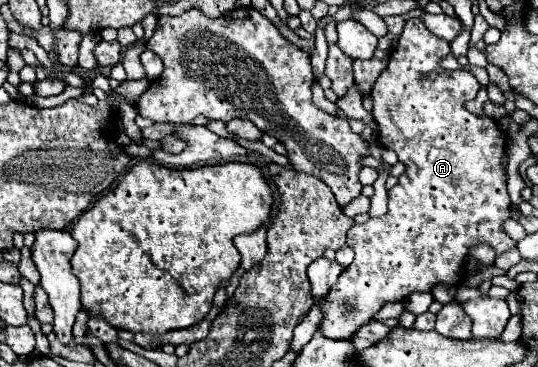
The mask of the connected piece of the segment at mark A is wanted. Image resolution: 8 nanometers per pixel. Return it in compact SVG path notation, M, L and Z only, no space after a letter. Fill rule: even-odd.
M414 17L410 21L406 21L404 25L404 31L400 35L400 41L396 45L396 51L390 55L390 63L388 67L380 73L380 77L376 79L374 87L372 87L372 99L374 99L374 109L372 109L372 115L374 115L374 121L378 123L378 143L386 149L392 149L400 163L406 165L406 171L400 175L398 183L388 191L388 211L386 215L382 217L370 217L366 223L362 225L354 225L350 231L348 231L348 245L354 249L356 257L354 261L344 269L344 273L338 277L338 281L334 283L334 287L328 291L328 295L320 301L320 311L322 311L322 321L318 325L318 329L322 331L324 337L328 339L340 339L340 341L348 341L352 339L352 335L356 335L356 327L362 327L364 323L368 323L368 319L374 319L374 315L386 305L386 303L394 303L394 301L404 301L410 293L416 293L416 291L432 291L434 285L460 285L462 283L462 269L464 269L464 259L468 255L468 249L476 243L490 243L494 247L494 251L500 255L500 253L506 253L508 249L516 247L516 243L502 231L502 223L510 217L510 197L508 197L508 191L506 191L506 179L504 179L504 171L502 171L502 155L504 155L504 145L506 145L506 135L504 131L498 127L496 121L492 119L482 119L482 117L476 117L472 115L470 111L466 111L464 103L466 101L472 101L478 91L480 91L480 83L476 81L476 77L466 71L466 69L456 69L456 71L444 71L440 69L440 61L450 53L450 43L444 43L444 39L432 35L424 23Z

